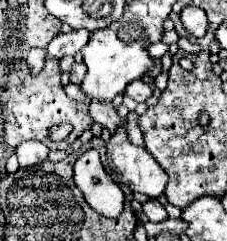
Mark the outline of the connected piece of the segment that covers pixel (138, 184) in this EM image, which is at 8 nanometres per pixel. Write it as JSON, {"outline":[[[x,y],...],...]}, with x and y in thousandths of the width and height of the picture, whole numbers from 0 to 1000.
{"outline":[[[533,490],[515,539],[471,581],[480,697],[577,797],[700,822],[736,780],[736,722],[630,606],[595,606],[559,573],[559,498]]]}

